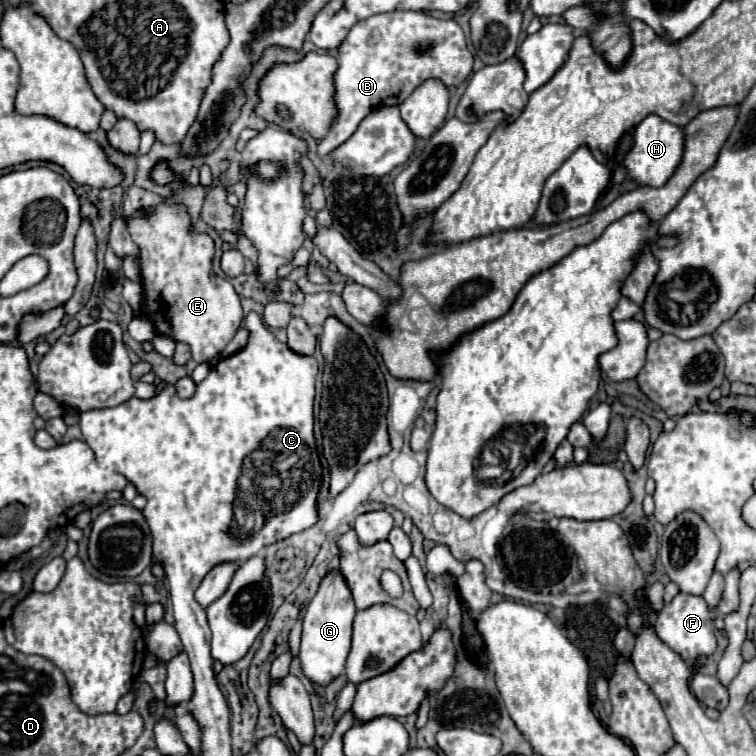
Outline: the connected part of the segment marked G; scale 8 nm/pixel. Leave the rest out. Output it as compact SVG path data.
M339 570L329 572L313 596L313 600L307 606L307 614L303 618L303 636L301 636L301 650L299 650L299 662L303 674L309 678L315 686L327 686L331 680L335 680L343 668L351 646L351 624L355 616L355 604L351 600L351 592L347 592L347 584L343 584L343 576L339 576Z

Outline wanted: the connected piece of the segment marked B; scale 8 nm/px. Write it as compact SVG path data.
M413 10L375 14L357 22L337 52L339 68L333 76L337 118L319 142L317 152L321 158L327 158L331 150L343 144L375 108L401 104L427 78L439 78L449 88L459 86L473 68L473 54L467 50L465 34L453 18L441 20Z

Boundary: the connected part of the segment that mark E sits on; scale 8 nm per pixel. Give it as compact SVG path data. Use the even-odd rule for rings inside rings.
M157 204L151 212L135 212L133 216L125 218L127 230L131 240L137 244L139 254L139 274L141 274L141 288L143 288L143 316L155 326L155 332L173 338L175 342L183 342L191 348L193 360L197 364L211 362L217 358L223 348L231 342L235 332L243 322L243 310L239 296L229 280L219 278L213 272L213 256L215 244L211 236L203 232L195 232L191 226L191 216L187 206L183 204Z

